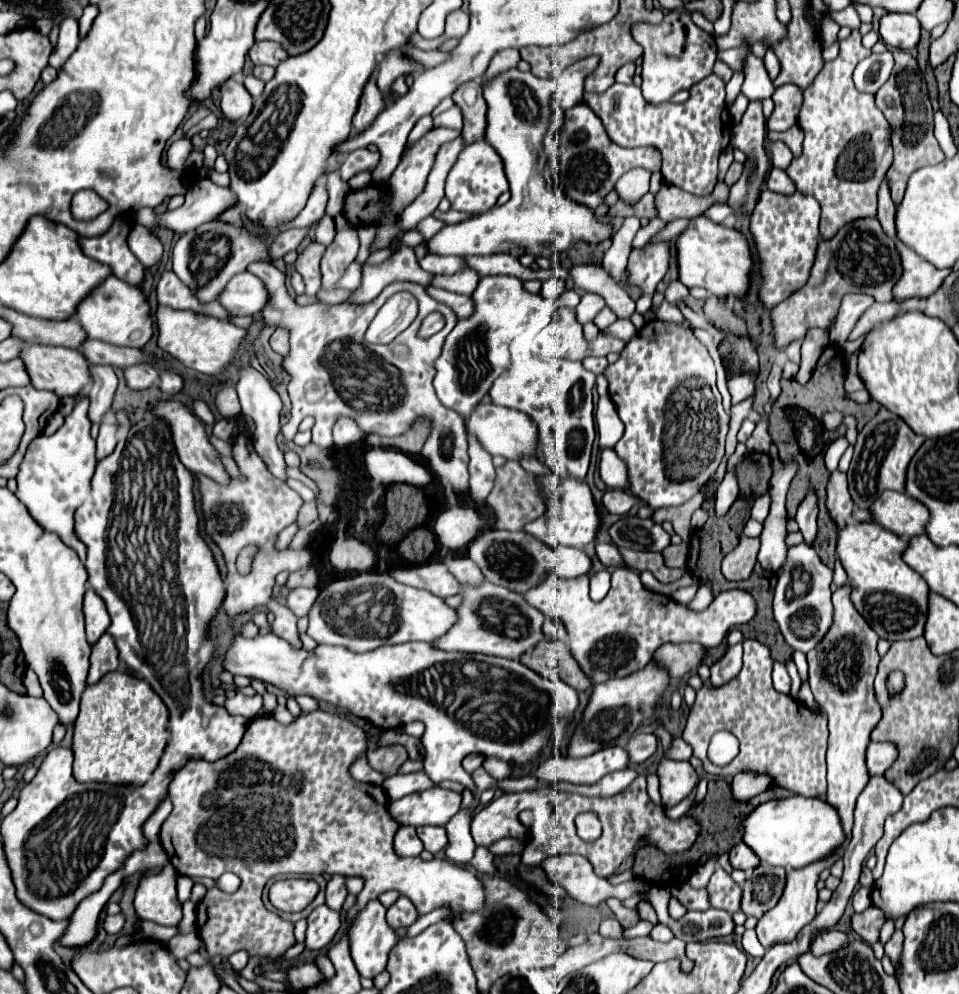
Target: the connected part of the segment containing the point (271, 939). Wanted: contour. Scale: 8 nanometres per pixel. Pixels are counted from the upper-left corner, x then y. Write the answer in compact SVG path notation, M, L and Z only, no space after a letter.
M326 712L298 716L288 726L278 724L272 720L272 716L258 716L250 720L242 744L228 758L222 758L220 762L188 762L176 772L170 784L170 800L174 810L160 830L160 840L164 850L168 850L172 866L182 876L220 878L224 872L234 872L242 880L234 894L212 888L198 904L198 934L212 956L220 954L228 958L236 950L248 950L250 956L262 954L268 958L278 958L296 942L294 924L266 910L262 902L262 888L270 876L288 872L362 876L364 890L358 894L358 904L348 912L348 918L352 918L356 910L364 906L364 902L378 898L386 890L398 890L402 896L410 898L420 914L428 914L444 906L454 914L472 914L484 908L484 882L464 866L436 858L430 862L424 862L422 858L396 858L392 840L400 826L388 814L388 798L382 786L360 784L350 774L350 766L366 752L366 748L368 740L362 728L346 718Z

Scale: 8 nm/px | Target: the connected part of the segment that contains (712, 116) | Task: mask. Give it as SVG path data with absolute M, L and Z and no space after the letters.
M710 74L690 90L690 98L684 104L674 104L666 102L660 106L648 104L642 95L642 90L634 84L614 84L610 86L604 94L584 94L584 102L598 114L598 118L604 122L608 136L620 144L622 147L653 146L660 148L662 152L662 176L664 182L674 184L682 188L684 192L690 192L694 196L706 196L712 192L716 186L718 178L718 156L720 152L728 146L730 142L730 132L732 132L732 120L728 114L728 108L724 104L724 82L716 76Z

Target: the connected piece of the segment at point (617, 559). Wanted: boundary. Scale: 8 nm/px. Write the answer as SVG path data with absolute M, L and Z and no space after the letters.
M596 544L596 554L598 554L600 562L602 562L606 568L626 566L622 554L618 552L618 548L616 548L614 544Z

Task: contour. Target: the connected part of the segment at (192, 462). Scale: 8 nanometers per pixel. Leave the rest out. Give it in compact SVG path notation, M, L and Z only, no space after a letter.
M164 400L160 402L160 406L156 408L156 416L164 418L170 426L172 426L172 438L176 442L176 450L180 454L180 462L192 472L192 474L204 474L208 478L212 478L214 482L222 484L222 486L228 486L230 482L230 474L226 472L224 464L222 464L222 458L220 458L220 452L212 446L206 430L204 430L204 424L180 402L176 400Z

